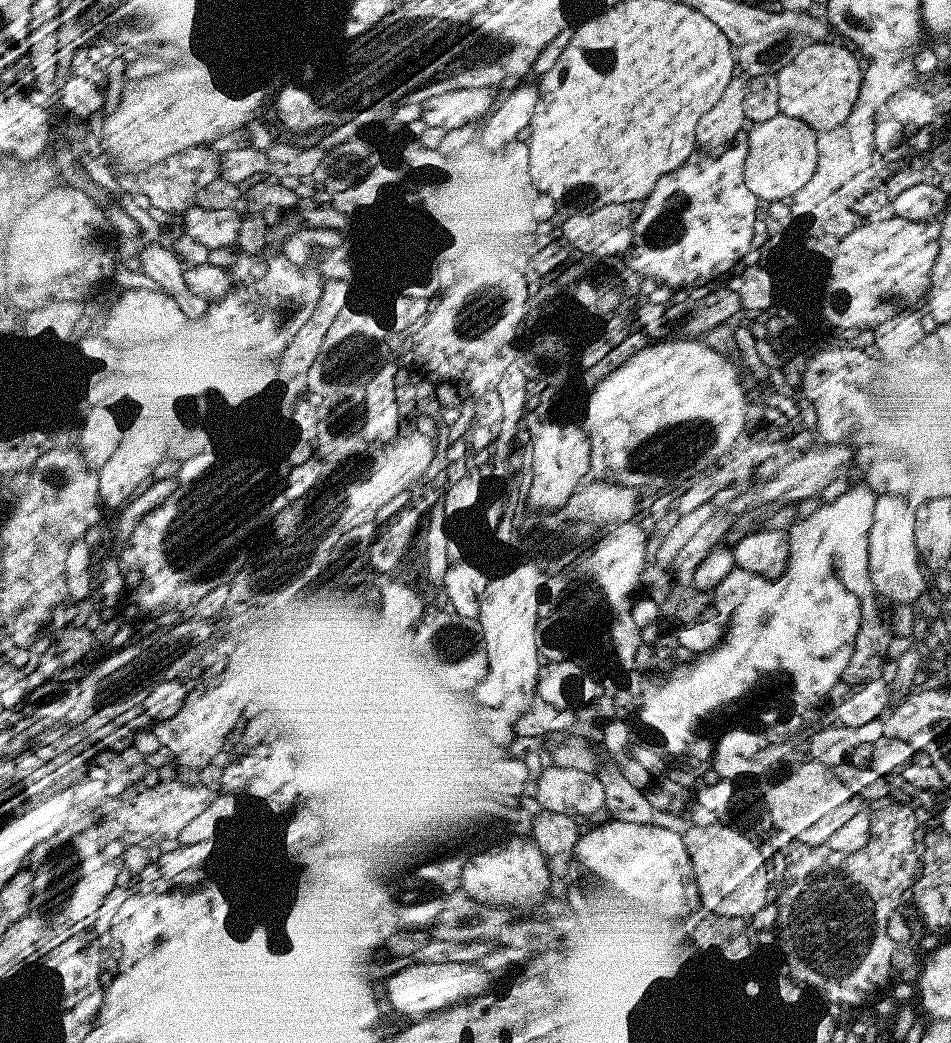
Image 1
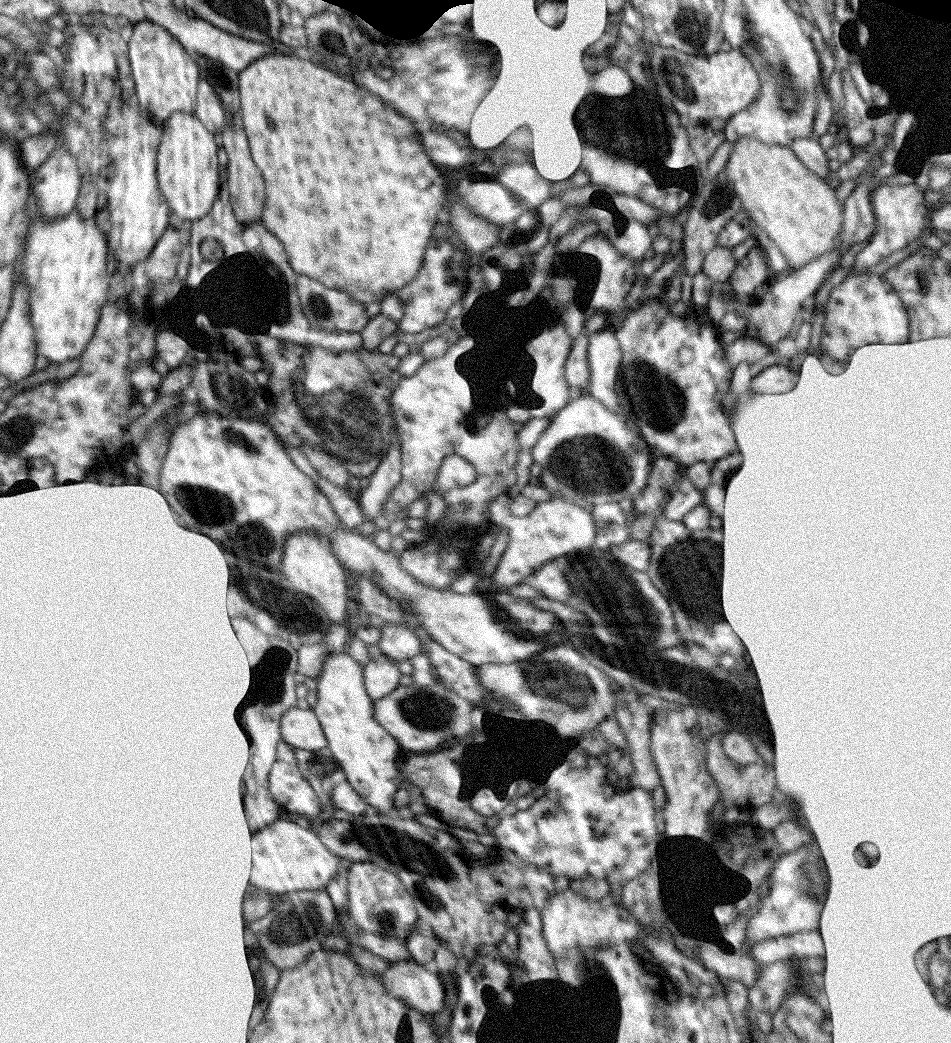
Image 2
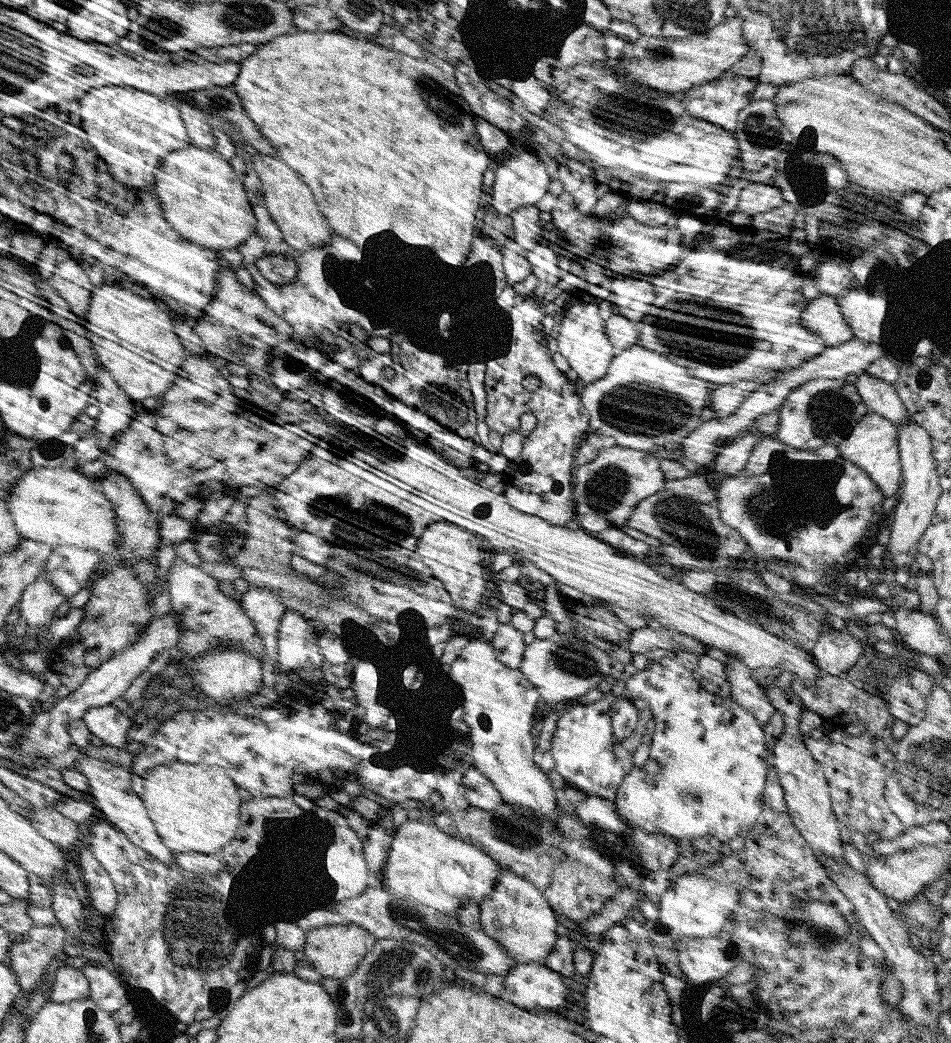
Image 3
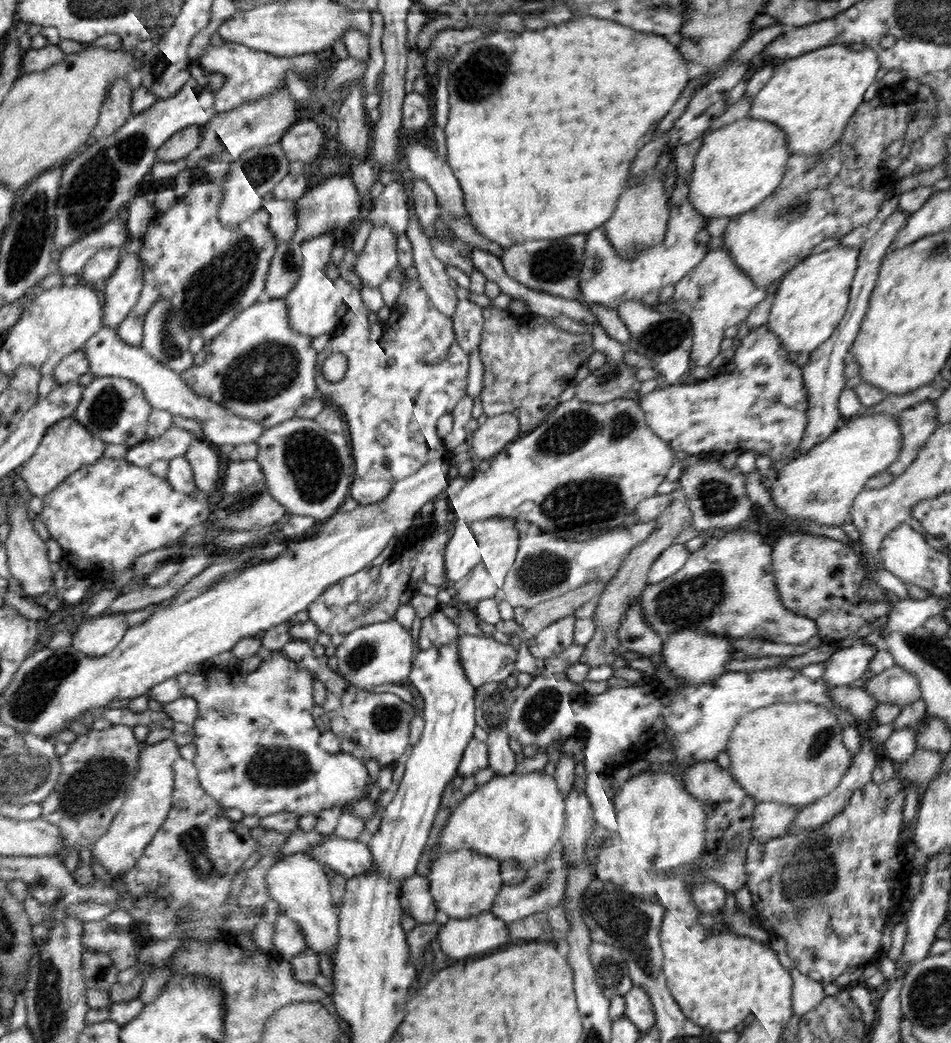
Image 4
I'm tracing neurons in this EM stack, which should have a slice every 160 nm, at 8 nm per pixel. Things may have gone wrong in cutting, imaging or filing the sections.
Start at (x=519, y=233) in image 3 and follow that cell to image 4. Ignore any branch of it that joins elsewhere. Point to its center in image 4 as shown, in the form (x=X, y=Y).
(x=392, y=209)

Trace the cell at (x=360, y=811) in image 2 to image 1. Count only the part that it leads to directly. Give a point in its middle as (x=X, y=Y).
(x=502, y=777)

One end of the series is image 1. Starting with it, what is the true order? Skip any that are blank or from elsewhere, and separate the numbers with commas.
1, 2, 3, 4

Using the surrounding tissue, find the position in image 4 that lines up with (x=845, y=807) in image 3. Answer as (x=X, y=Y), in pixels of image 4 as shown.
(x=109, y=788)

